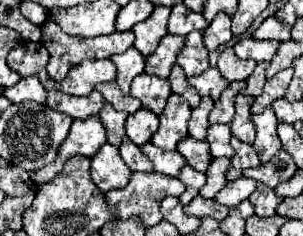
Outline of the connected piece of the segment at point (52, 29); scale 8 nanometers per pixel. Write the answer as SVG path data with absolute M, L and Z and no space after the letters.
M48 19L42 25L42 43L50 53L50 63L48 63L48 73L52 79L60 81L66 77L66 73L70 71L70 67L80 65L84 59L110 59L116 53L124 53L128 47L132 47L134 43L134 33L126 31L126 33L112 33L112 35L104 35L104 37L92 37L92 39L82 39L82 37L72 37L68 33L64 33L52 19Z

